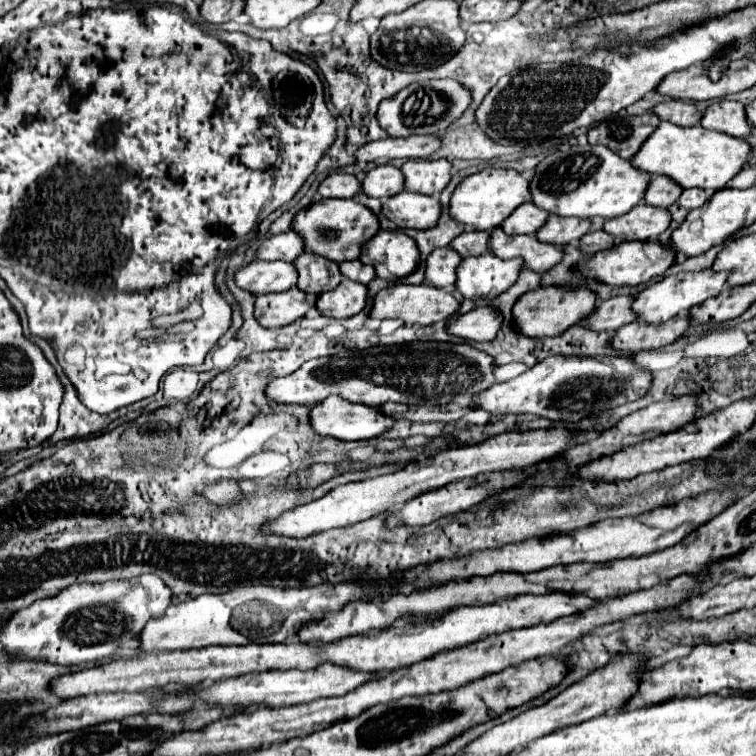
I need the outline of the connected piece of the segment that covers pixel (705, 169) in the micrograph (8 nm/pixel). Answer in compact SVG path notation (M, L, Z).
M662 121L658 129L646 139L642 149L632 159L632 165L648 171L648 173L662 173L674 179L682 187L702 187L702 189L722 189L728 181L740 173L752 153L748 141L730 137L726 133L708 131L700 125L696 127L680 127L668 121Z

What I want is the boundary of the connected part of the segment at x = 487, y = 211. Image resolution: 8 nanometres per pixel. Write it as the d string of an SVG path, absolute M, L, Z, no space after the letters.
M482 169L470 177L466 177L454 191L452 201L450 201L450 215L464 223L466 227L478 229L478 231L494 231L496 227L502 225L502 221L506 217L510 217L510 213L522 205L530 201L530 181L514 171L514 169Z

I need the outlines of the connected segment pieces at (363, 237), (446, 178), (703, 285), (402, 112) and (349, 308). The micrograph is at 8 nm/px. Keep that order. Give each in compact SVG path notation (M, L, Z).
M324 199L300 211L292 221L292 229L304 237L306 251L342 263L360 257L362 245L380 231L380 221L376 213L354 199Z
M410 159L400 169L406 177L406 189L424 195L440 195L452 179L448 159Z
M702 269L696 273L676 273L676 275L668 275L662 281L642 289L636 295L636 301L632 305L632 309L638 313L640 321L646 323L664 323L670 317L682 315L680 311L690 311L694 305L718 295L722 291L726 283L726 273L714 273L714 269Z
M432 79L422 83L412 83L404 87L394 97L388 97L378 107L378 123L390 137L408 137L408 135L430 135L446 131L454 121L462 117L470 105L470 89L462 89L458 81L452 79Z
M344 279L336 289L322 293L318 297L316 309L332 319L346 319L358 315L368 303L368 287L362 283L354 283Z

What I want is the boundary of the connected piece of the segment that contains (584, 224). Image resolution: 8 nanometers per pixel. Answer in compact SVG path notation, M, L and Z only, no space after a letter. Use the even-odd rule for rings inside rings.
M550 215L544 227L536 233L540 241L568 245L574 239L582 239L592 229L592 221L582 221L578 217L558 217Z

